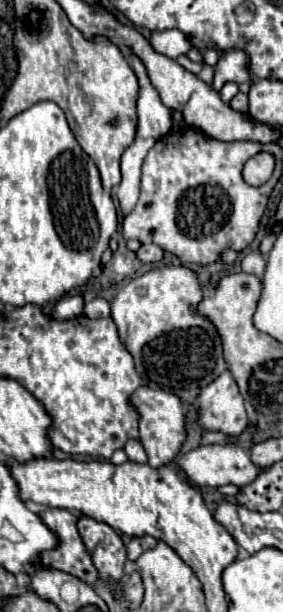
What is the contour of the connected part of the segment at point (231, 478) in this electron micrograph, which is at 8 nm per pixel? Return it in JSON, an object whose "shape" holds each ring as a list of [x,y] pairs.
{"shape":[[[206,444],[206,446],[198,446],[186,454],[182,454],[178,458],[178,466],[180,470],[188,476],[188,480],[198,486],[210,486],[210,488],[218,488],[224,484],[236,484],[236,486],[246,486],[250,482],[254,482],[260,474],[260,468],[252,464],[252,460],[248,458],[248,450],[238,448],[236,444]]]}

